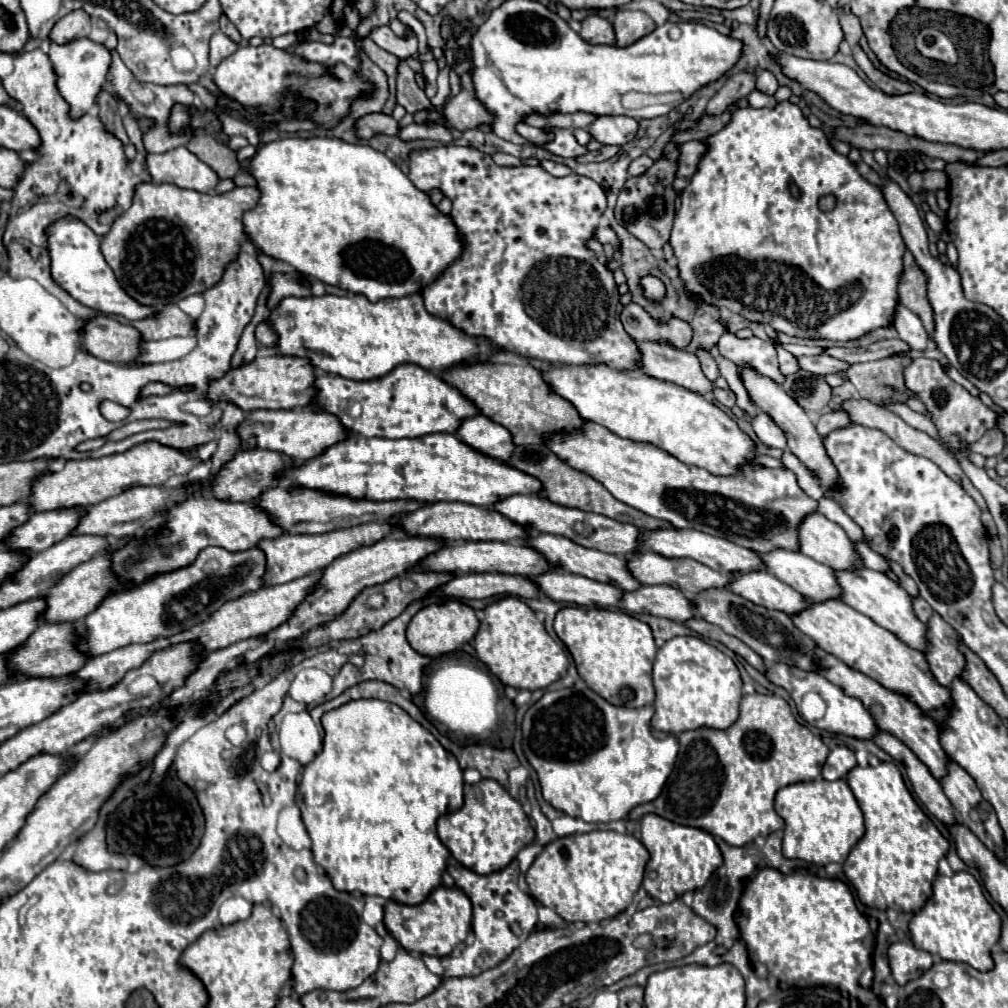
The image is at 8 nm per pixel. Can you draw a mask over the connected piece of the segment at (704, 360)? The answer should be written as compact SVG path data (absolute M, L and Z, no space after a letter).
M699 350L697 352L697 356L699 356L699 360L701 360L701 368L703 368L703 374L711 380L711 382L715 382L721 374L719 374L719 368L717 368L717 362L709 356L709 352L705 352L705 350Z

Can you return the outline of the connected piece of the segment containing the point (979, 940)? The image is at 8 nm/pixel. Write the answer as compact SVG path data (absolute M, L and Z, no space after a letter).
M955 872L951 878L937 876L933 896L921 912L909 922L911 938L917 948L949 962L965 962L975 970L987 972L993 968L991 948L1001 938L1001 918L987 902L981 884L969 872Z

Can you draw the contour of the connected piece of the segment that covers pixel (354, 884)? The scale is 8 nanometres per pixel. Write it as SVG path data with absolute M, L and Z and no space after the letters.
M353 700L331 712L325 712L321 718L321 724L325 728L323 750L303 768L303 776L299 782L299 808L301 808L303 824L313 840L311 852L313 852L315 862L325 870L325 874L331 878L333 886L341 892L357 890L365 896L383 896L383 898L395 900L399 904L421 904L441 884L441 876L447 866L449 850L441 844L441 840L437 836L437 818L463 806L463 788L465 788L463 770L459 768L455 756L451 756L451 752L447 752L429 730L425 730L403 708L399 708L397 704L391 704L391 702Z

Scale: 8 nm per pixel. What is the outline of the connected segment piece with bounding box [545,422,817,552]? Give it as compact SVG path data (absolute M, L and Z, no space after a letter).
M595 422L555 432L545 440L545 446L571 468L601 482L617 500L647 516L667 520L675 528L693 528L711 536L723 536L753 552L767 552L767 548L791 548L797 552L795 528L807 512L815 512L817 508L817 500L811 500L797 486L795 474L787 468L747 464L731 476L715 476L667 456L667 452L653 444L619 438Z

